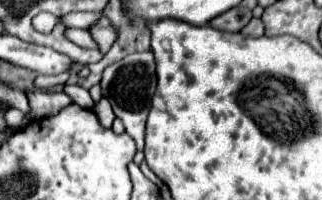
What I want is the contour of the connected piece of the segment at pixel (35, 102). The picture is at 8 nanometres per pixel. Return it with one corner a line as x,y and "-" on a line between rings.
47,90
29,92
27,98
35,118
49,118
73,102
65,92
47,92

